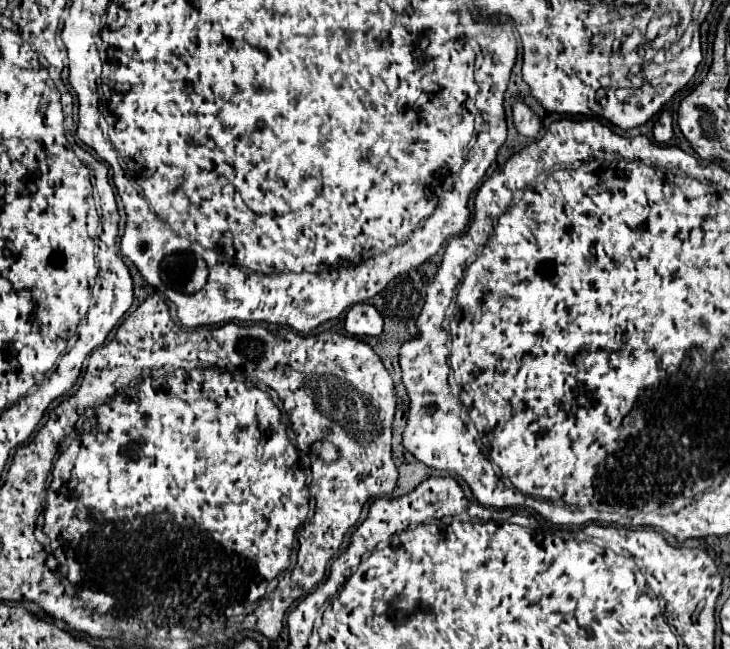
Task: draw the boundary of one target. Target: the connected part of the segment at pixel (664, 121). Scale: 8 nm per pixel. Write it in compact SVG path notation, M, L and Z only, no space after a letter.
M663 110L661 116L659 116L659 120L655 122L653 136L655 136L655 140L659 144L665 144L673 136L673 120L671 120L671 114L667 110Z

